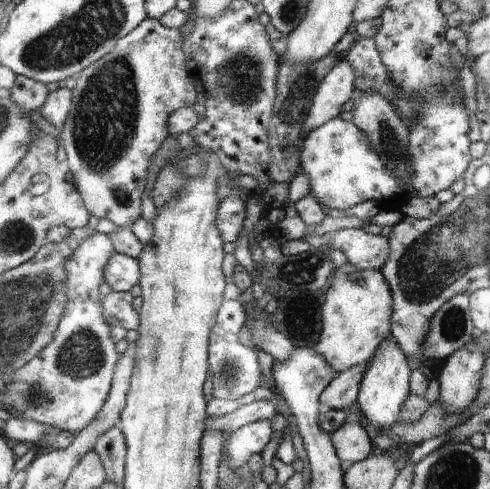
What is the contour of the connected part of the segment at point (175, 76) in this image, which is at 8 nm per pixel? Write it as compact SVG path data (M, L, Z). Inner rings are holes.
M149 17L143 21L131 34L124 36L113 51L108 52L103 59L93 63L91 67L84 68L83 72L80 72L77 78L76 86L71 90L71 104L68 118L64 122L64 130L59 135L61 139L61 145L64 147L64 154L66 154L66 160L63 163L65 170L70 176L75 185L76 190L83 198L84 205L87 206L88 212L92 216L96 216L99 219L108 219L112 224L117 227L131 228L132 224L140 217L140 196L144 194L146 186L146 170L152 163L154 154L160 149L160 146L164 143L164 140L170 135L168 131L169 117L180 108L192 107L196 102L197 91L192 82L192 78L189 76L188 68L186 65L186 54L183 52L183 34L178 29L165 28L164 24L161 24L158 19L150 19Z

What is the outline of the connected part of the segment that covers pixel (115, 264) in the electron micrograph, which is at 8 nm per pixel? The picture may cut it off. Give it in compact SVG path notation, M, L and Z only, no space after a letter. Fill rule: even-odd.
M115 253L107 264L106 276L113 291L129 292L141 278L138 260Z

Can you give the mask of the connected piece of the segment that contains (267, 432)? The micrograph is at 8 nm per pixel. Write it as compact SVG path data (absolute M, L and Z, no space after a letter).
M259 421L246 424L234 431L228 439L230 466L236 470L250 460L250 456L261 454L273 436L271 422Z

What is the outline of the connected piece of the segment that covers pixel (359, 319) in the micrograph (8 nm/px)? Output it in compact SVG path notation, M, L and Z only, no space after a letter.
M347 263L337 268L333 276L324 298L321 336L314 350L320 352L338 374L349 367L368 363L380 344L391 336L393 299L387 281L378 270L360 269Z

